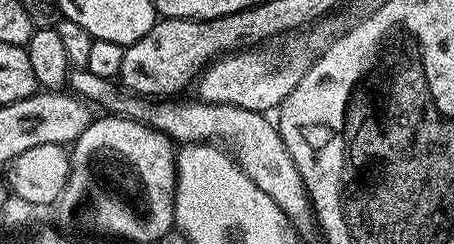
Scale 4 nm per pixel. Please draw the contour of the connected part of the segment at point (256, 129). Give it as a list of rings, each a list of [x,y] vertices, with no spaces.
[[[73,69],[69,74],[68,88],[74,94],[102,105],[106,114],[126,117],[150,125],[177,143],[220,143],[235,158],[245,174],[252,179],[272,201],[290,218],[296,219],[310,212],[309,192],[295,167],[295,159],[287,151],[276,124],[266,114],[247,111],[243,107],[212,105],[200,99],[193,101],[157,100],[136,97],[121,88],[116,80],[108,81],[91,75],[86,69]]]

